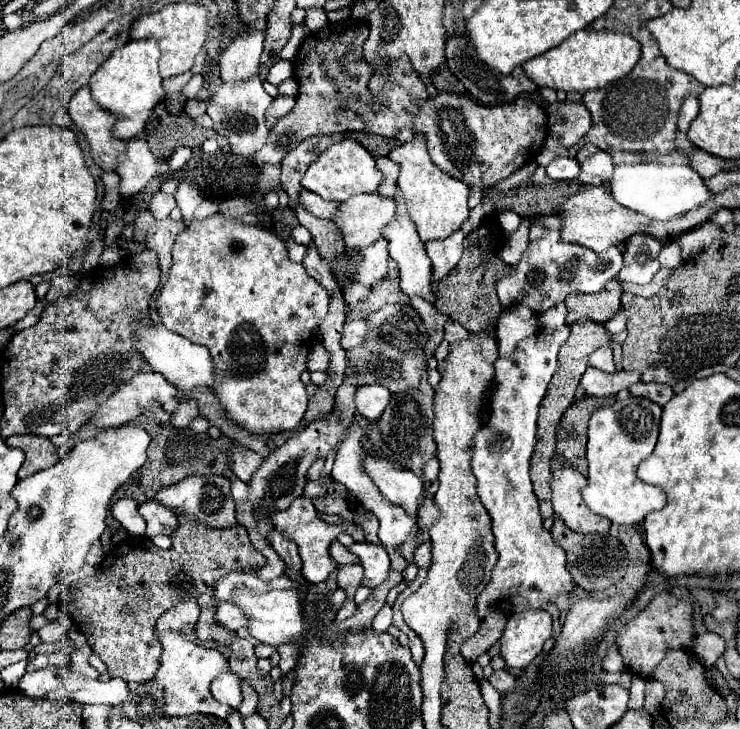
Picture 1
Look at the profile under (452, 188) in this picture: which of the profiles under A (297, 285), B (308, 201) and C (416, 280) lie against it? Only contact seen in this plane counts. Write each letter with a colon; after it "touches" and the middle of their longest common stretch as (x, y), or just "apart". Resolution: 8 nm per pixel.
A: apart
B: apart
C: touches (417, 231)

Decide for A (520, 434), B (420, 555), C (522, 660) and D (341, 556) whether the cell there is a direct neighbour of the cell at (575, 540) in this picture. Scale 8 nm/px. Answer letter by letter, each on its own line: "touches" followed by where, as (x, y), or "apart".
A: touches (564, 551)
B: apart
C: apart
D: apart

